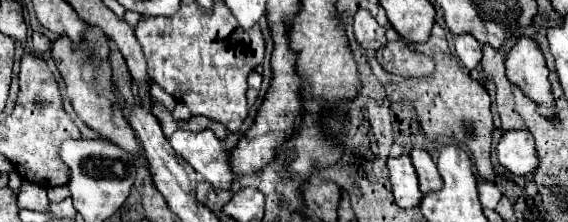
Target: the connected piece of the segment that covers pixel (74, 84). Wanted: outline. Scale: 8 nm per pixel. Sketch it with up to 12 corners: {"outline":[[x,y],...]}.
{"outline":[[87,24],[51,56],[75,114],[137,154],[139,140],[111,92],[113,40]]}

